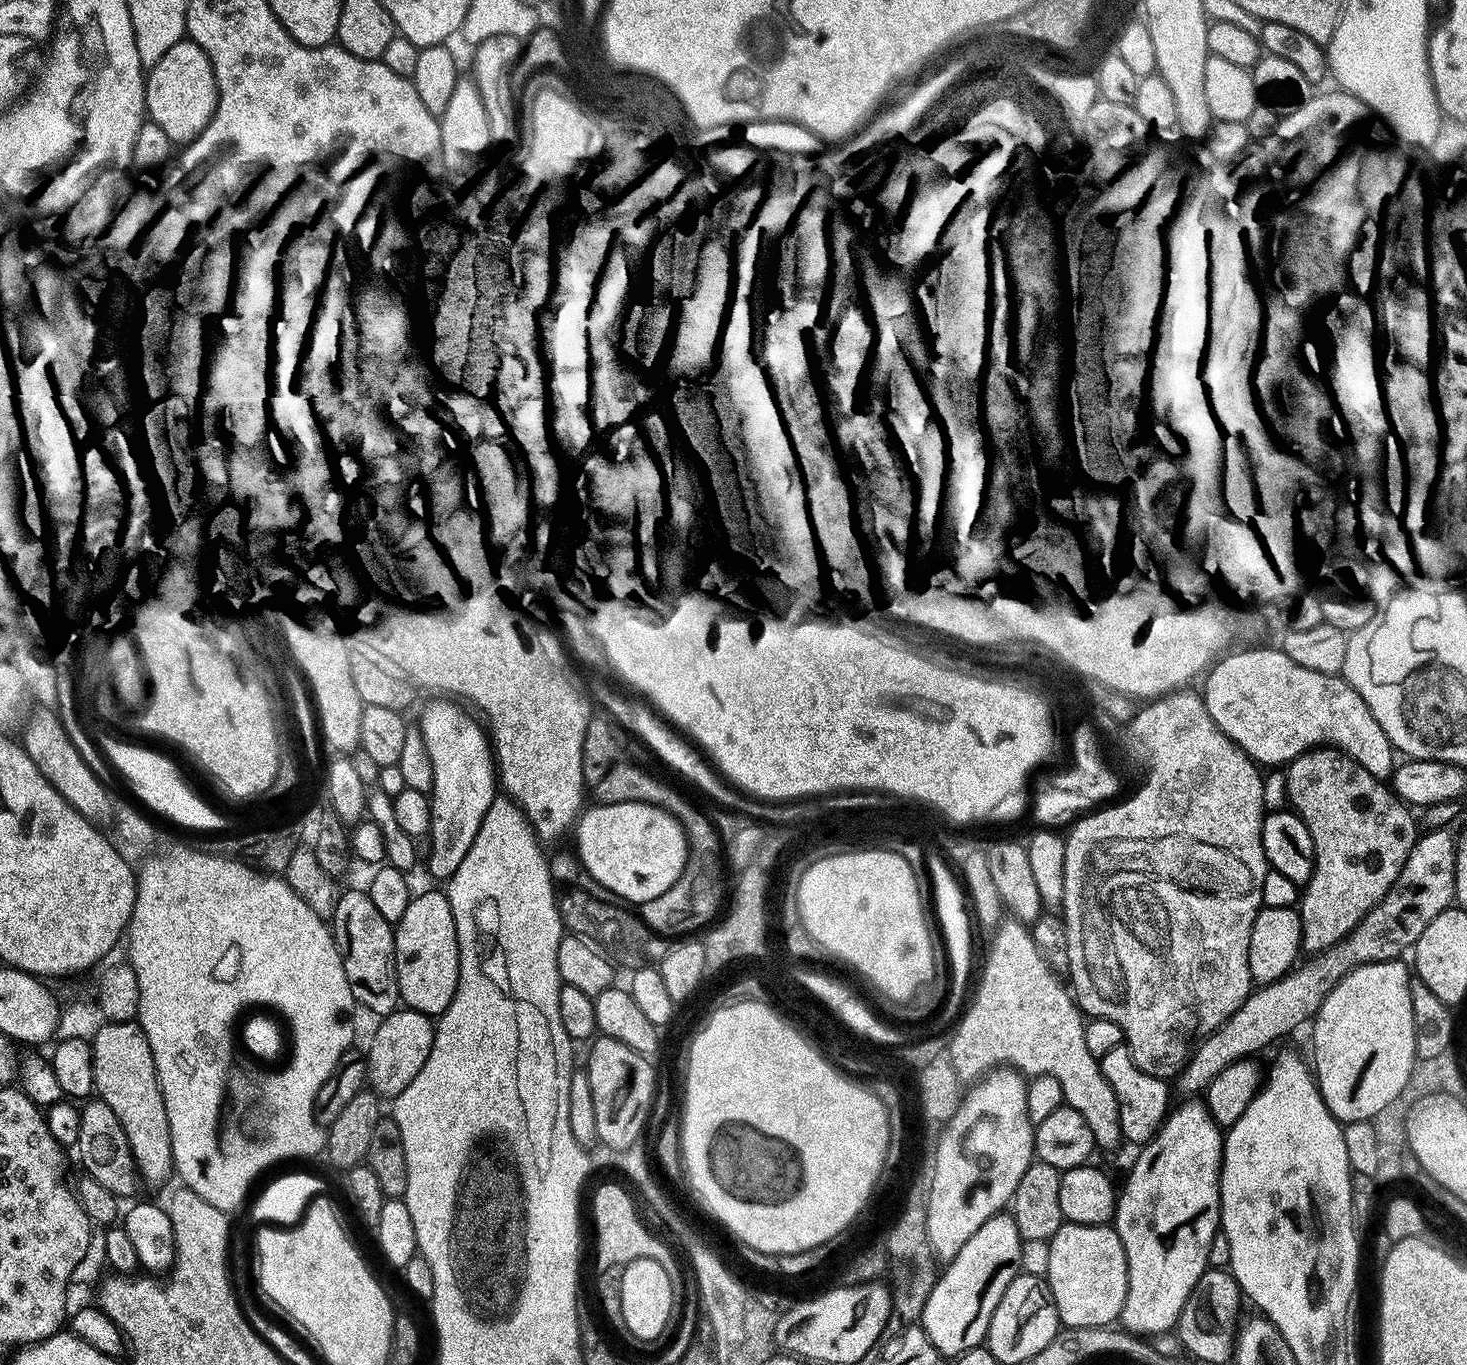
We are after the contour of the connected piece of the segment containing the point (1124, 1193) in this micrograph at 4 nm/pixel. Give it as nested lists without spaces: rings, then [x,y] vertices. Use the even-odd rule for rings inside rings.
[[[1188,1098],[1183,1101],[1184,1105],[1180,1109],[1169,1111],[1161,1124],[1156,1135],[1139,1149],[1140,1157],[1132,1164],[1132,1169],[1128,1172],[1128,1181],[1118,1192],[1116,1201],[1116,1214],[1114,1217],[1114,1227],[1121,1239],[1122,1246],[1125,1248],[1125,1260],[1128,1263],[1128,1289],[1126,1290],[1125,1304],[1119,1316],[1119,1323],[1127,1331],[1140,1338],[1153,1338],[1162,1335],[1164,1332],[1171,1332],[1175,1329],[1179,1321],[1179,1314],[1186,1305],[1186,1300],[1190,1297],[1190,1292],[1194,1290],[1195,1284],[1206,1268],[1209,1267],[1208,1251],[1210,1242],[1215,1238],[1220,1228],[1220,1167],[1224,1161],[1224,1137],[1221,1125],[1217,1124],[1216,1119],[1210,1114],[1207,1103],[1200,1098]]]

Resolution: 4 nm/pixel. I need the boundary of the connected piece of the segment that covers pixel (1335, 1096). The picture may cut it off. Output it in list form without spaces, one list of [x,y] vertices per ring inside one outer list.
[[[1403,959],[1395,960],[1379,960],[1373,964],[1359,964],[1356,968],[1351,968],[1349,972],[1342,977],[1334,986],[1334,990],[1330,990],[1330,994],[1322,1002],[1322,1006],[1316,1012],[1314,1019],[1311,1021],[1312,1028],[1312,1056],[1314,1061],[1314,1075],[1316,1082],[1320,1086],[1320,1093],[1326,1102],[1326,1106],[1330,1110],[1330,1114],[1345,1125],[1356,1124],[1359,1120],[1364,1122],[1371,1121],[1372,1117],[1378,1114],[1378,1110],[1386,1110],[1386,1106],[1390,1106],[1390,1102],[1394,1102],[1394,1098],[1398,1098],[1398,1094],[1402,1094],[1402,1090],[1406,1086],[1406,1082],[1412,1073],[1412,1067],[1417,1062],[1416,1047],[1414,1046],[1414,1014],[1410,1006],[1410,990],[1408,982],[1410,979],[1410,968],[1404,965]]]

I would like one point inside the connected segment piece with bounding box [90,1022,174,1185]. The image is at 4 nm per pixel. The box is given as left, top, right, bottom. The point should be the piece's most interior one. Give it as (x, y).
(125, 1077)

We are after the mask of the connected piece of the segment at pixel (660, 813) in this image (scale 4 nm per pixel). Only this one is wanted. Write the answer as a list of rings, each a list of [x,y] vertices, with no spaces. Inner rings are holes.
[[[622,802],[621,804],[597,803],[596,808],[588,808],[580,825],[576,828],[576,848],[578,859],[593,881],[609,888],[621,901],[632,906],[645,904],[647,900],[658,898],[680,876],[685,875],[690,859],[688,837],[684,834],[684,824],[663,808],[642,802]]]

